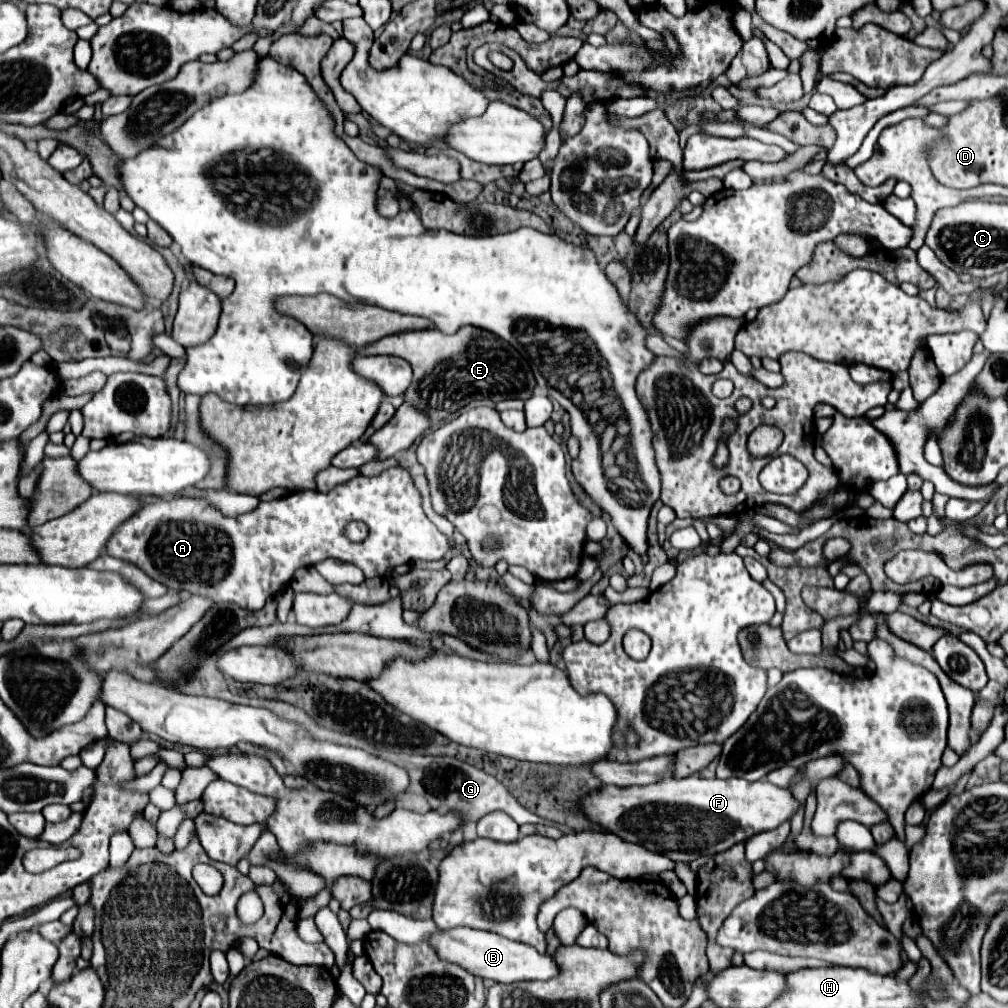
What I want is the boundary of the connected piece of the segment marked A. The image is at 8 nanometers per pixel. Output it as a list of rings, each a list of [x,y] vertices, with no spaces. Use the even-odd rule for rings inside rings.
[[[392,467],[392,469],[386,469],[382,471],[380,475],[376,477],[354,477],[350,479],[348,483],[340,483],[336,485],[332,491],[328,493],[320,493],[320,491],[296,491],[296,493],[290,493],[282,499],[274,499],[274,501],[266,501],[266,503],[260,503],[254,511],[250,513],[244,513],[244,515],[238,515],[238,517],[226,517],[226,515],[220,515],[220,511],[216,511],[216,507],[212,507],[206,499],[200,499],[200,497],[174,497],[174,499],[160,499],[156,503],[148,503],[144,505],[136,515],[132,515],[132,519],[128,519],[126,523],[122,523],[118,529],[116,529],[116,535],[112,535],[112,539],[108,541],[108,547],[106,547],[106,553],[116,557],[116,559],[126,559],[128,563],[140,567],[148,577],[160,581],[162,585],[166,585],[168,589],[176,589],[176,591],[188,591],[192,595],[200,595],[200,597],[206,597],[206,599],[212,599],[212,603],[236,603],[238,607],[242,609],[248,609],[248,611],[260,611],[266,603],[268,597],[274,597],[278,591],[282,591],[290,581],[292,581],[292,575],[296,569],[300,567],[310,567],[310,565],[316,565],[320,561],[324,561],[326,557],[334,557],[334,559],[340,559],[340,561],[346,561],[346,563],[352,563],[356,567],[362,569],[364,577],[366,579],[374,579],[374,577],[388,577],[390,571],[398,565],[404,565],[404,563],[412,563],[416,559],[420,561],[438,561],[444,557],[444,553],[448,551],[448,539],[444,533],[440,533],[436,529],[436,525],[426,517],[426,513],[422,511],[422,497],[420,497],[420,491],[416,489],[410,473],[402,467]],[[348,521],[364,521],[368,525],[368,537],[362,541],[362,543],[352,543],[344,537],[344,525]]]

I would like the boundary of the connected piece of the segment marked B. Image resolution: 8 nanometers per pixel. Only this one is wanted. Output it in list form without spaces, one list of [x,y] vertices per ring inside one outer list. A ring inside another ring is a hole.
[[[456,927],[452,931],[438,931],[430,939],[430,943],[442,959],[458,963],[460,967],[472,971],[474,975],[478,975],[482,979],[494,979],[498,983],[542,981],[542,979],[554,979],[560,973],[560,967],[552,955],[538,953],[532,945],[524,945],[524,943],[500,937],[492,931]]]

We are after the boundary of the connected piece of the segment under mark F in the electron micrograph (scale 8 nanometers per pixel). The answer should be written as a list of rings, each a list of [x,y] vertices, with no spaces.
[[[684,777],[684,779],[664,779],[652,785],[632,785],[632,787],[616,787],[606,785],[596,793],[590,793],[582,801],[582,809],[590,821],[608,827],[614,835],[624,841],[638,843],[650,851],[658,851],[672,861],[692,861],[708,853],[722,853],[736,843],[750,839],[756,833],[772,831],[780,827],[784,821],[792,821],[798,809],[804,803],[798,801],[790,789],[778,787],[766,779],[760,781],[744,781],[738,777],[732,779],[702,779],[702,777]]]

